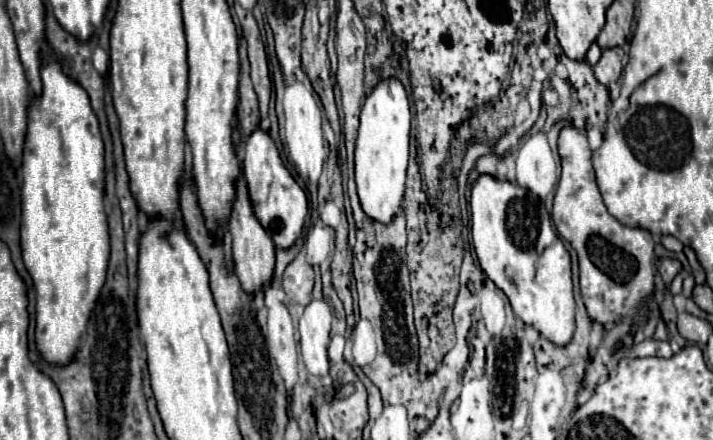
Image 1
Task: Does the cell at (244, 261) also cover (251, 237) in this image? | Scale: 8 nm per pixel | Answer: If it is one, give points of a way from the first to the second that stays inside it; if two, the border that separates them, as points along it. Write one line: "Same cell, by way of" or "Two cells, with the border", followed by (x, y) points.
Same cell, by way of (248, 257)

